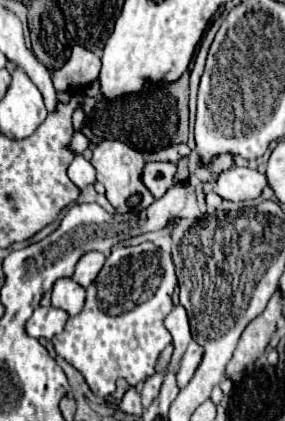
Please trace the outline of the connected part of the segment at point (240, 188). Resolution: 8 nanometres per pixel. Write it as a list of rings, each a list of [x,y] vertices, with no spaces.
[[[235,167],[219,175],[215,183],[215,193],[227,201],[247,201],[257,199],[267,187],[267,177],[251,167]]]

